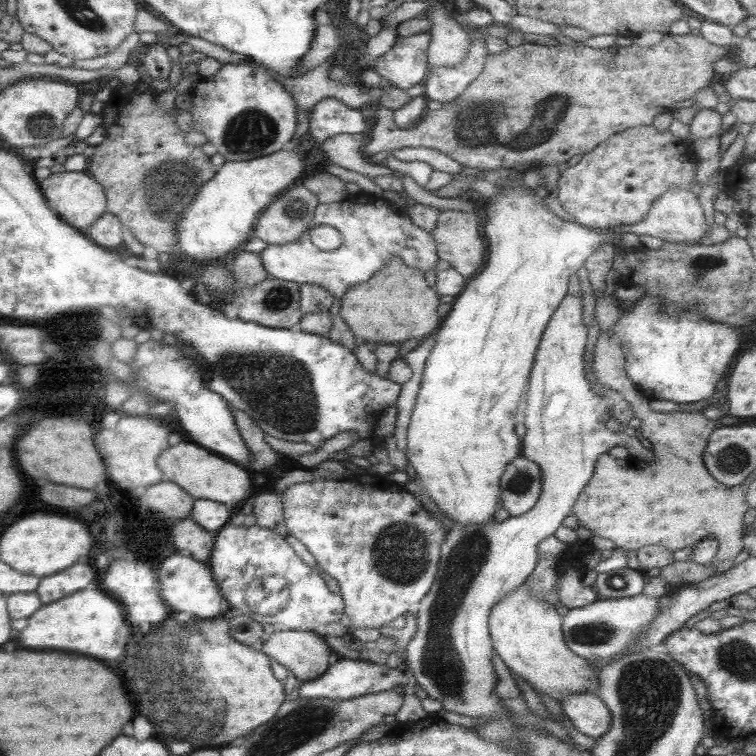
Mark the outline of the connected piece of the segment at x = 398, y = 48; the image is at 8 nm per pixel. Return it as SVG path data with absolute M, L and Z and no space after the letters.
M427 32L407 37L398 36L393 46L386 50L372 65L379 78L388 80L391 86L406 91L414 84L421 84L427 75Z

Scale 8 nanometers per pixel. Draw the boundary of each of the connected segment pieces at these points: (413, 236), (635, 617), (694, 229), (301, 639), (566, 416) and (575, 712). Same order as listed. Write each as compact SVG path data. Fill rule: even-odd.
M358 194L357 196L345 198L341 202L317 204L310 220L310 226L317 225L330 226L339 232L340 242L335 250L325 252L315 249L309 241L308 232L303 232L295 242L279 244L279 246L275 246L275 244L266 245L258 253L266 274L276 280L283 280L297 285L315 284L320 288L325 288L335 300L340 300L347 288L366 282L371 276L375 275L375 272L380 270L382 264L388 262L389 257L399 257L408 268L419 270L422 274L425 271L431 271L431 269L435 273L437 272L435 265L439 258L435 254L435 243L433 243L430 233L417 228L409 218L405 218L405 216L397 214L395 210L391 210L387 200L379 196L371 197L368 194Z
M639 593L625 598L598 598L583 607L570 608L561 617L563 642L573 654L588 661L615 658L637 640L641 628L655 620L657 604L659 597Z
M671 188L671 190L665 190L661 196L657 196L651 202L647 214L639 222L635 222L633 226L631 224L622 224L621 226L609 226L606 230L617 234L633 233L637 236L645 234L645 236L660 238L668 243L693 245L697 244L705 236L705 232L709 227L705 223L703 211L697 202L695 194L691 191L681 190L681 188Z
M283 630L270 634L264 641L260 651L271 661L284 666L299 682L309 682L319 678L329 666L330 648L327 647L321 635L309 631Z
M566 295L553 314L549 316L546 328L541 334L533 364L529 371L526 394L527 408L524 411L523 424L525 434L520 438L520 456L525 456L539 468L541 488L533 507L519 516L507 517L501 522L487 521L483 525L453 525L447 522L446 535L440 547L437 574L427 594L419 601L417 608L416 631L405 645L405 671L411 680L425 692L426 698L437 700L440 710L461 714L467 718L481 718L483 724L471 729L479 734L479 739L491 743L511 741L518 725L511 719L512 713L499 703L500 698L493 693L498 681L493 671L491 654L493 649L488 632L488 616L499 600L505 598L511 590L526 580L537 564L537 543L553 534L561 534L561 521L570 514L571 505L577 495L589 481L599 454L611 450L613 446L627 449L630 457L637 461L653 461L651 450L643 447L638 435L628 436L621 428L612 432L601 423L601 416L612 408L611 401L597 396L590 390L589 383L583 376L583 352L586 344L586 328L582 325L582 302L577 297Z
M595 692L569 694L559 702L565 718L569 719L577 732L592 739L599 739L607 732L611 713Z

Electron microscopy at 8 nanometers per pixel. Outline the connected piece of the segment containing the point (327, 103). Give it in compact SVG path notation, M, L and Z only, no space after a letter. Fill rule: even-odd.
M323 98L317 104L313 104L313 108L307 114L307 133L311 135L311 144L321 144L329 136L337 134L360 134L367 128L365 119L359 109L352 109L345 106L338 99Z

